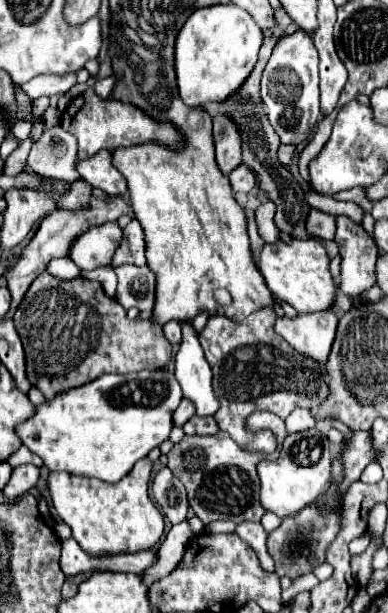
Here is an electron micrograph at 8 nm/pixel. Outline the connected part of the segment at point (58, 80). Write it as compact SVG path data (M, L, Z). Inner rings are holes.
M75 73L67 75L37 75L31 81L27 81L21 89L31 97L37 99L41 95L53 97L53 95L63 95L75 85Z

